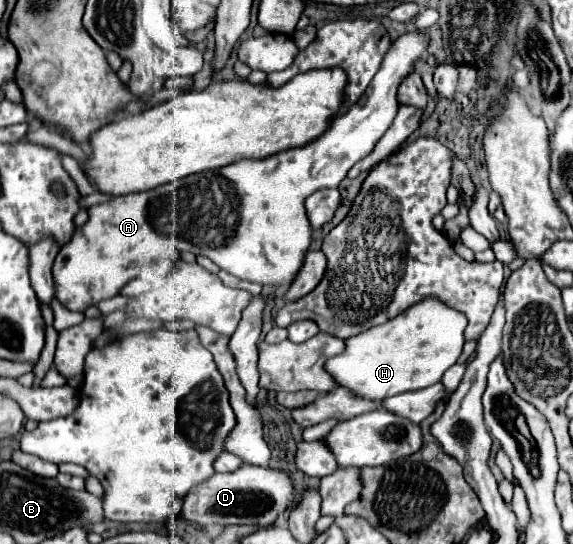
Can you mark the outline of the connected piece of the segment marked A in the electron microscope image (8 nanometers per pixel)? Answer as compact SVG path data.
M408 32L392 42L382 68L378 70L362 98L344 116L336 118L328 126L326 134L318 136L306 146L282 150L262 160L238 160L224 168L186 176L148 192L114 196L108 202L88 208L88 222L74 230L72 238L60 248L58 256L54 258L52 278L56 298L68 310L84 312L90 304L98 304L100 300L116 296L124 284L138 276L136 272L142 268L146 258L160 258L166 248L208 256L222 270L242 280L258 282L262 286L274 284L288 288L288 284L294 280L294 274L298 274L302 266L312 236L310 222L306 222L306 210L302 210L302 198L320 188L336 188L346 178L346 172L374 148L376 140L384 134L384 130L390 128L390 122L398 112L396 90L402 78L414 72L414 62L424 56L426 48L428 38L424 32Z

